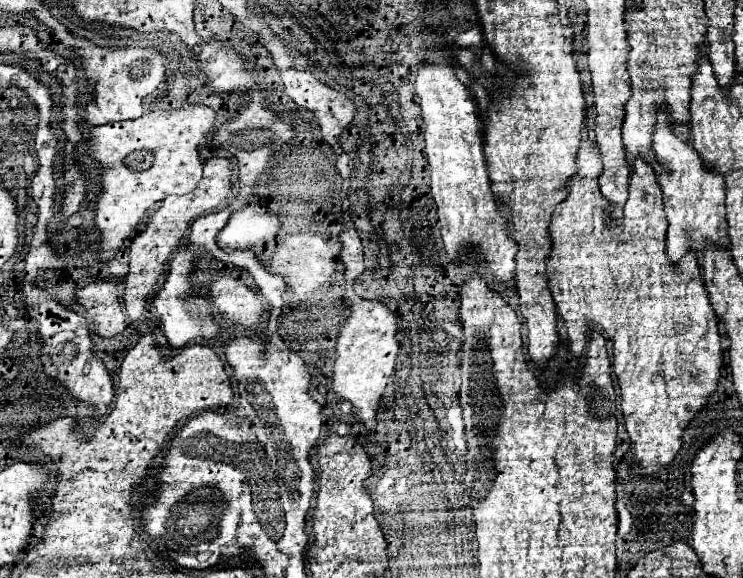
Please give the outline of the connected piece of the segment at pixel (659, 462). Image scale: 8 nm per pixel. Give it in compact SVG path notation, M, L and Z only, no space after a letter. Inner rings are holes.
M583 130L581 136L581 144L579 150L575 154L575 164L577 164L577 172L567 180L565 190L567 190L567 198L555 206L555 212L551 216L549 222L549 236L551 236L551 252L547 256L547 276L549 276L549 290L553 294L553 300L559 308L561 318L565 320L567 326L567 338L571 342L571 350L575 356L583 356L585 354L585 342L589 338L589 334L595 330L599 334L603 334L605 338L609 338L613 342L613 354L615 354L615 374L617 374L617 383L619 384L622 401L620 409L625 414L625 428L629 432L631 438L631 454L635 458L635 462L639 462L645 468L645 474L653 474L659 468L671 464L671 460L675 458L675 454L681 448L681 434L683 428L691 422L691 418L707 404L707 396L711 396L715 392L717 380L719 380L719 368L721 368L721 358L723 358L723 350L721 350L721 336L717 330L717 314L713 310L713 304L709 300L709 292L703 284L701 278L701 270L699 270L699 262L695 252L687 252L681 262L671 262L671 258L667 256L667 242L665 242L665 234L667 234L667 218L663 214L663 202L661 202L661 190L659 184L655 180L655 172L653 166L647 164L643 158L635 158L633 170L629 174L629 198L623 206L623 216L621 218L613 218L611 212L617 208L615 204L611 204L609 200L603 198L600 186L597 184L597 178L603 170L601 155L595 140L591 138L591 134L587 130Z

